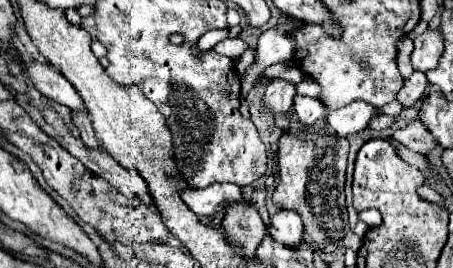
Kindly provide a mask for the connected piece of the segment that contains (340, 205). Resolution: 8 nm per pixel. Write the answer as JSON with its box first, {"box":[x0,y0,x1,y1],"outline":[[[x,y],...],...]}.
{"box":[272,131,362,249],"outline":[[[326,131],[316,139],[298,139],[282,135],[278,141],[278,167],[280,181],[272,193],[272,201],[280,209],[296,211],[302,217],[304,231],[314,249],[324,249],[326,243],[342,243],[358,249],[362,239],[354,237],[350,229],[348,211],[344,203],[344,171],[348,157],[348,139]]]}

